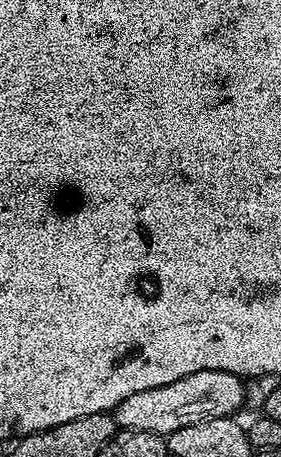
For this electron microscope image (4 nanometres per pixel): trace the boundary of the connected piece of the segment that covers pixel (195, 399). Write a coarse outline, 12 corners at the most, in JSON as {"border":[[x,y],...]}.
{"border":[[199,370],[123,398],[118,429],[175,430],[243,408],[247,384]]}

